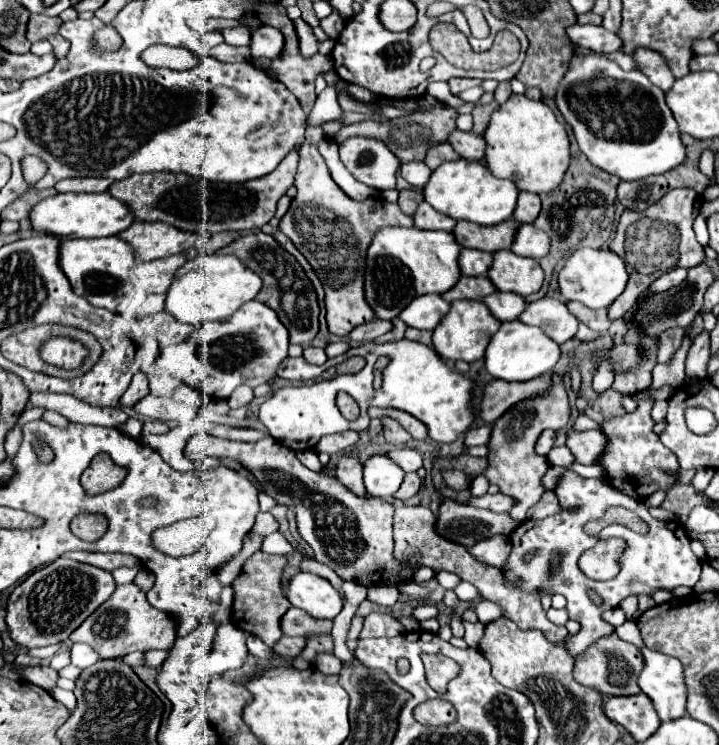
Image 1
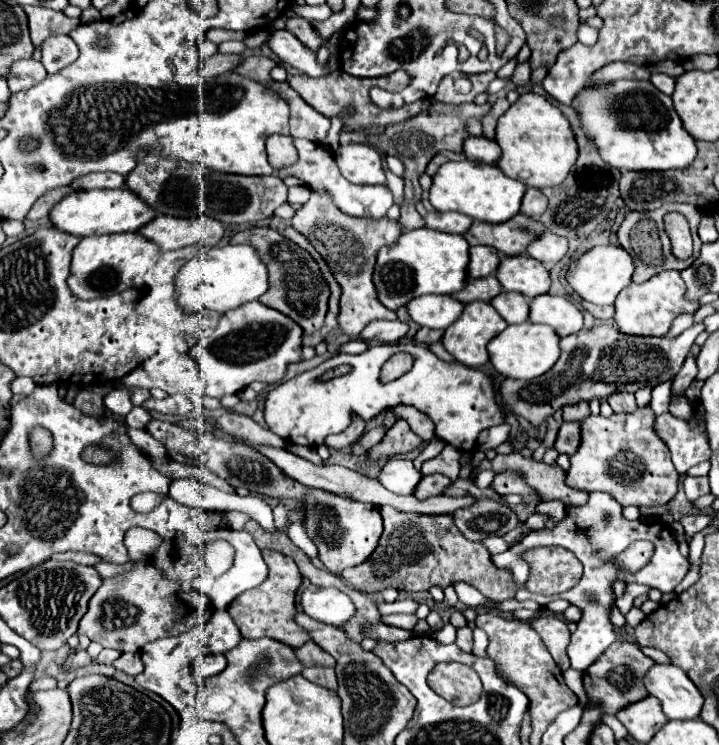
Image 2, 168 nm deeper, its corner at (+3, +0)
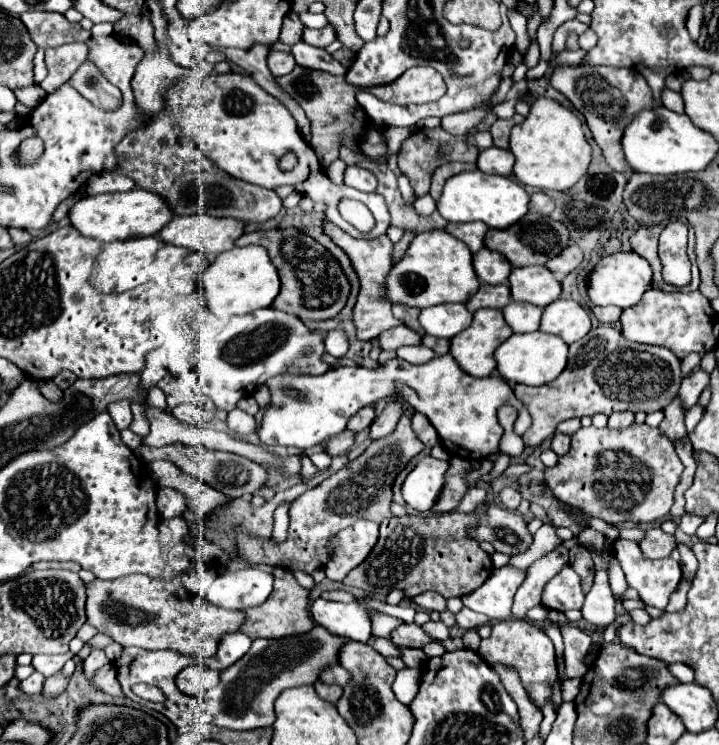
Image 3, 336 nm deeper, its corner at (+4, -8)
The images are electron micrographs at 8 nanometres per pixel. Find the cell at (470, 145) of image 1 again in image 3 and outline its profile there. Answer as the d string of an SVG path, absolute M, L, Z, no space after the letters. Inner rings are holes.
M487 148L479 152L477 166L485 174L499 174L499 176L513 176L513 164L515 156L511 150L501 150L501 148Z

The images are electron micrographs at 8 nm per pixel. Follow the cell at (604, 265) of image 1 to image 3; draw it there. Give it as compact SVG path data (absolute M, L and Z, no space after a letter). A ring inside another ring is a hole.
M615 252L609 256L603 256L589 278L589 298L595 306L619 306L629 308L641 300L641 296L651 288L653 270L649 262L643 256L637 256L635 252Z

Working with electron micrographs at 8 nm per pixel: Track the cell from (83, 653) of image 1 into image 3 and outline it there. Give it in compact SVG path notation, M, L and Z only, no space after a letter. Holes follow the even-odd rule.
M93 650L87 658L85 658L85 676L87 676L87 680L91 680L93 678L93 674L99 670L99 668L103 668L105 664L107 664L109 660L107 660L107 656L105 656L105 652L103 650Z

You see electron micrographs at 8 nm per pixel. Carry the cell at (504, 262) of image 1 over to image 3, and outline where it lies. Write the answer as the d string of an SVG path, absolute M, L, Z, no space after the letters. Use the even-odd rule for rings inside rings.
M545 266L515 268L509 276L509 284L511 284L513 298L529 298L527 302L539 308L545 308L551 304L551 300L545 300L545 298L557 300L561 294L559 280Z

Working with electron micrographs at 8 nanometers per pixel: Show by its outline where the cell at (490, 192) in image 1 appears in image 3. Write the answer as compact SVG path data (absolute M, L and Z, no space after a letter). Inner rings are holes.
M481 170L455 174L451 180L447 180L441 200L437 202L437 210L447 222L481 220L489 228L509 228L527 214L527 206L529 206L529 194L521 184L517 184L511 178L485 174Z

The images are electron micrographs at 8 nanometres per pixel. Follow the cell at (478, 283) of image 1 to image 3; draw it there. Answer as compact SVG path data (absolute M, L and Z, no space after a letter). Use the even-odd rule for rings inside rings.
M481 284L477 294L473 294L467 300L467 310L469 312L477 312L481 308L505 308L511 302L511 290L509 284Z

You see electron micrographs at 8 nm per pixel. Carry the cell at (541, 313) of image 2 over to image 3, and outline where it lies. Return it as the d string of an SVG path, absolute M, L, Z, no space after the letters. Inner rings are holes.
M559 298L543 310L539 330L561 336L567 344L573 344L591 330L591 318L575 300Z

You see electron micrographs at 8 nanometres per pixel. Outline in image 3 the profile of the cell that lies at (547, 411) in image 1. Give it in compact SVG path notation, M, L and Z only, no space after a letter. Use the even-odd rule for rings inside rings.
M503 488L501 494L499 494L499 500L507 510L517 510L517 506L521 502L521 494L513 488Z

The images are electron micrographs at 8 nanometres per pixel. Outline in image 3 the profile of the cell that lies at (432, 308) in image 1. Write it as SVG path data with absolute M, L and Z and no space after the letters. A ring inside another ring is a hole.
M437 304L423 308L419 322L427 334L437 338L453 338L463 332L473 320L473 314L465 304Z

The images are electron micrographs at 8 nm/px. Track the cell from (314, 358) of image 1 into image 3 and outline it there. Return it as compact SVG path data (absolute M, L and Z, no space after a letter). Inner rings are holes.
M329 330L325 336L325 348L331 356L345 356L349 350L349 338L345 334L345 330Z

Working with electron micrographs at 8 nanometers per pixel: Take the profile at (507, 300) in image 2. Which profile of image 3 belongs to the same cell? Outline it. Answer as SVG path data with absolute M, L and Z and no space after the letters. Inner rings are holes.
M511 302L507 308L503 308L503 316L507 324L513 328L513 332L535 332L539 330L543 310L539 306L527 304L527 302Z

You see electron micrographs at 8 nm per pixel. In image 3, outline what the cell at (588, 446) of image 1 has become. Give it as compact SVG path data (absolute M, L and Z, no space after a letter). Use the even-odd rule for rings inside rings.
M555 434L553 436L553 442L551 442L551 450L557 454L557 456L565 456L569 452L569 446L571 446L571 438L565 436L565 434Z

